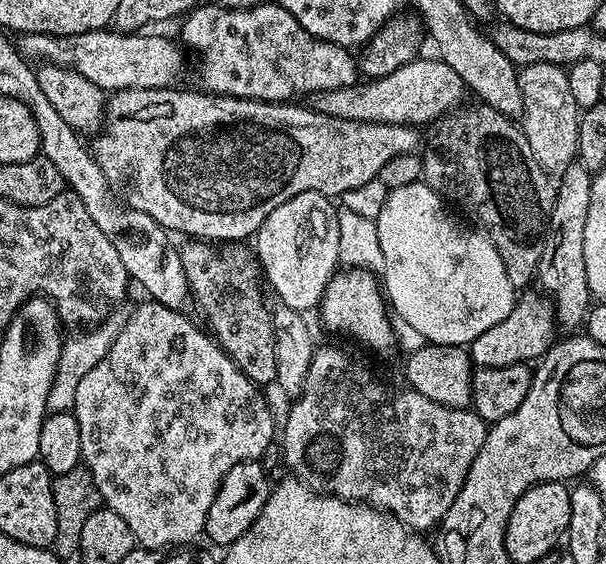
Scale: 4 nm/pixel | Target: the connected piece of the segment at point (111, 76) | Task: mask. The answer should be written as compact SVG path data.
M102 29L88 31L78 35L26 35L20 36L19 51L29 61L40 61L45 65L54 67L67 67L69 70L87 77L95 85L99 85L102 91L112 93L122 91L128 87L139 89L155 89L156 87L173 87L176 79L180 77L181 70L185 67L185 59L181 56L182 48L176 42L164 39L161 35L149 35L150 33L122 33L116 29Z

